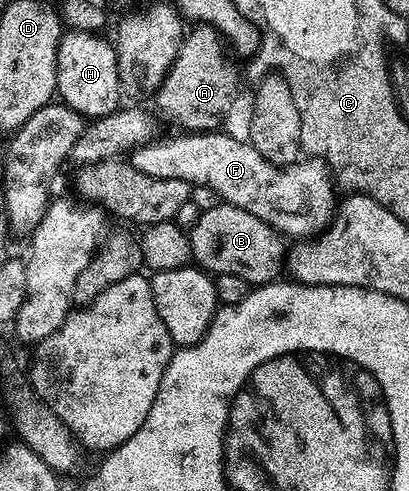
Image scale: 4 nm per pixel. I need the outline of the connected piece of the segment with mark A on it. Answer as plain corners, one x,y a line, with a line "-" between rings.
196,24
184,36
177,59
171,65
153,100
164,115
187,131
215,131
227,117
235,101
235,65
225,42
211,25

